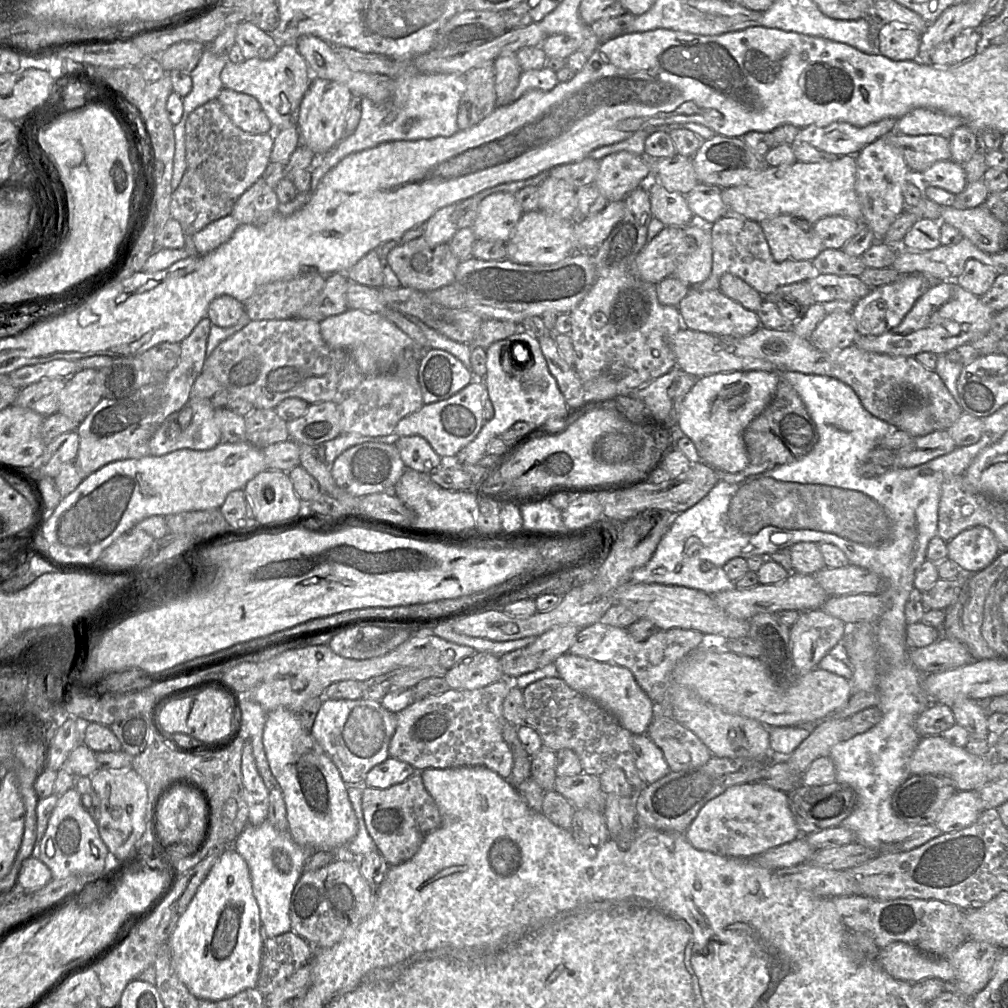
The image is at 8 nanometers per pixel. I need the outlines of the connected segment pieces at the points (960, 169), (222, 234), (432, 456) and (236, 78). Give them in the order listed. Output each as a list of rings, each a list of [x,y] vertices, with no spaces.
[[[952,159],[935,162],[923,171],[923,176],[927,186],[936,186],[955,195],[968,184],[964,166]]]
[[[230,214],[211,222],[191,236],[199,255],[206,255],[221,244],[227,242],[239,226],[238,221]]]
[[[422,436],[400,437],[395,446],[406,468],[429,473],[441,464],[442,457]]]
[[[290,44],[280,47],[277,54],[268,60],[252,58],[239,64],[228,61],[220,79],[225,88],[257,99],[275,131],[278,131],[296,123],[300,104],[312,82],[312,74],[297,46]]]

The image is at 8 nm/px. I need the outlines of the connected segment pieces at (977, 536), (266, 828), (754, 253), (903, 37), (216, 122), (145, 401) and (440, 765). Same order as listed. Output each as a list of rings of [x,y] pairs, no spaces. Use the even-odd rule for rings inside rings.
[[[984,526],[966,529],[947,544],[948,558],[968,575],[987,568],[1002,551],[994,533]]]
[[[268,820],[260,825],[247,823],[232,847],[243,857],[249,867],[253,895],[257,901],[260,920],[268,938],[291,931],[290,899],[292,892],[304,873],[306,859],[312,853],[319,851],[298,845],[292,839],[289,831],[279,831]],[[275,851],[283,852],[289,857],[290,871],[283,872],[276,866]]]
[[[727,213],[710,225],[710,232],[713,247],[712,269],[709,277],[697,286],[700,289],[719,289],[721,277],[729,273],[741,278],[765,297],[772,296],[783,285],[806,281],[816,274],[810,260],[776,261],[763,229],[753,220]]]
[[[900,22],[882,23],[878,41],[880,54],[894,61],[916,60],[922,33],[897,24]]]
[[[212,99],[189,114],[185,125],[187,168],[201,172],[208,186],[219,195],[237,200],[265,172],[271,163],[274,132],[255,135],[237,127],[225,114],[220,102]]]
[[[206,316],[180,342],[178,363],[163,382],[143,386],[122,399],[102,398],[78,425],[79,448],[74,462],[84,478],[111,462],[150,455],[149,441],[158,427],[171,413],[184,408],[191,398],[193,384],[204,369],[210,328]]]
[[[502,679],[474,690],[450,689],[441,695],[415,700],[397,713],[389,756],[409,763],[417,771],[483,766],[510,781],[514,758],[503,737],[503,727],[507,722],[503,702],[513,685],[513,681]]]

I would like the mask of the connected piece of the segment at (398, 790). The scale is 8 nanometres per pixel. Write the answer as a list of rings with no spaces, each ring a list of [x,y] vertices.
[[[415,772],[402,783],[386,789],[364,788],[362,807],[367,830],[389,866],[410,860],[427,835],[441,823],[438,806],[426,790],[421,772]]]

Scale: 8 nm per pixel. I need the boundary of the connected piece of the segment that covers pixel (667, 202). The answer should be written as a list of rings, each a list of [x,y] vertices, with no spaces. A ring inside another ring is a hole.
[[[658,183],[648,184],[648,195],[653,217],[666,227],[684,227],[697,221],[690,210],[685,195],[669,191]]]

